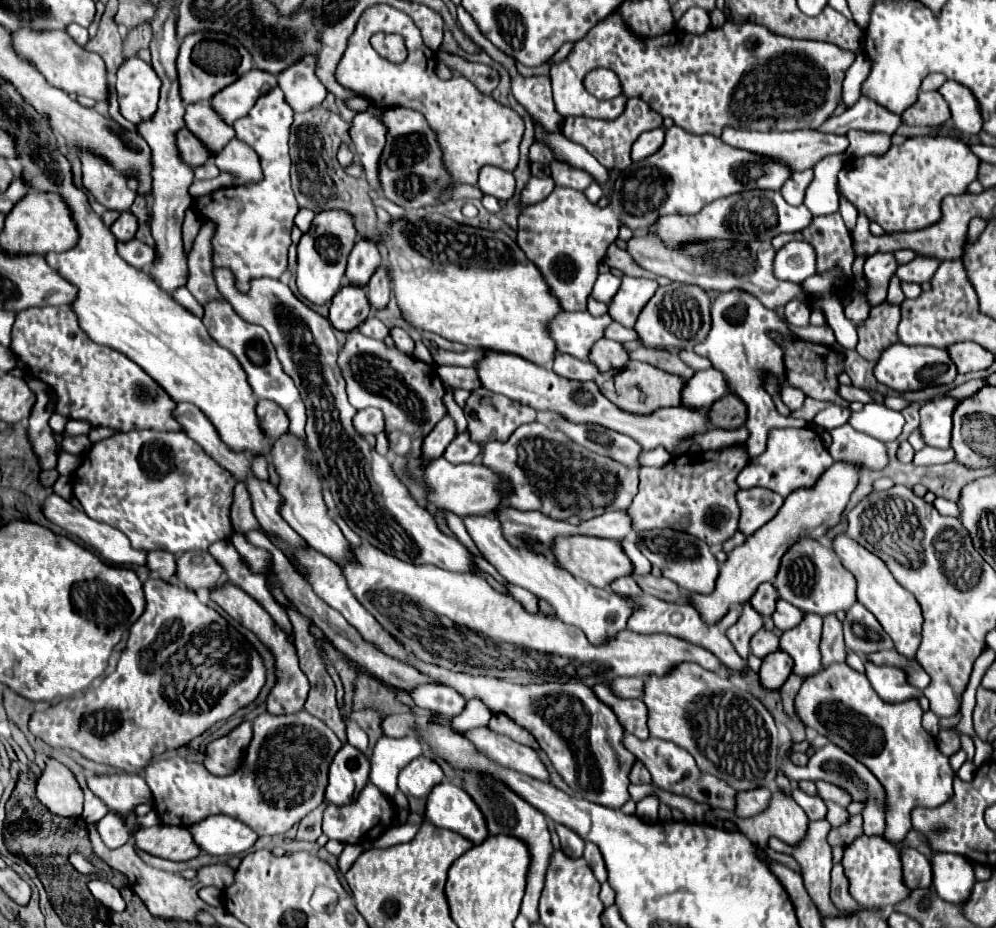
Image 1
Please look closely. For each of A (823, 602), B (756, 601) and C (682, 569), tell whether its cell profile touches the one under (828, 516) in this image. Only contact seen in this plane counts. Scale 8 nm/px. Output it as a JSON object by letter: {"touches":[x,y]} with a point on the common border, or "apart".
{"A":{"touches":[789,547]},"B":{"touches":[756,589]},"C":{"touches":[712,590]}}

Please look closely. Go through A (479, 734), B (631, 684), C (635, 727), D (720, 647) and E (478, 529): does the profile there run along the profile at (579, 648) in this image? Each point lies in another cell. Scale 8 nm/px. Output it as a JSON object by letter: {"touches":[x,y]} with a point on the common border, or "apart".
{"A":"apart","B":{"touches":[626,675]},"C":{"touches":[599,683]},"D":{"touches":[679,638]},"E":{"touches":[583,631]}}

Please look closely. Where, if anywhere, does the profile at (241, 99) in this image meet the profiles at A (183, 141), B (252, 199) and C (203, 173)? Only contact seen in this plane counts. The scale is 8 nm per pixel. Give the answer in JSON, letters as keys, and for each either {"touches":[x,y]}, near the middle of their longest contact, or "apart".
{"A":"apart","B":{"touches":[254,104]},"C":"apart"}

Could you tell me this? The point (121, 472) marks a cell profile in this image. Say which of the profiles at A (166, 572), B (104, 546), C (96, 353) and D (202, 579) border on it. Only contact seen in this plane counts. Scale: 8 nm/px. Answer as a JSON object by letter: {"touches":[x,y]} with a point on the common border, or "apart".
{"A":{"touches":[163,550]},"B":{"touches":[116,529]},"C":{"touches":[150,429]},"D":{"touches":[192,550]}}

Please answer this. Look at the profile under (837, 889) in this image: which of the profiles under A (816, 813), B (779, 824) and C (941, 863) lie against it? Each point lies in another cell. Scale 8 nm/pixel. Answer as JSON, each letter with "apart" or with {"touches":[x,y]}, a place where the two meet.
{"A":"apart","B":"apart","C":"apart"}

